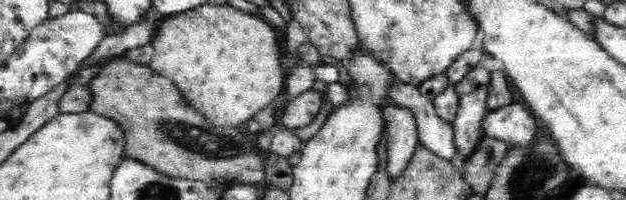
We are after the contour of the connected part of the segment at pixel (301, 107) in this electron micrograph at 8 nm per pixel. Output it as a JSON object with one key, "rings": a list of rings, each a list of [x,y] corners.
{"rings":[[[314,89],[305,90],[287,106],[283,116],[284,129],[303,128],[319,114],[323,106],[322,94]]]}

